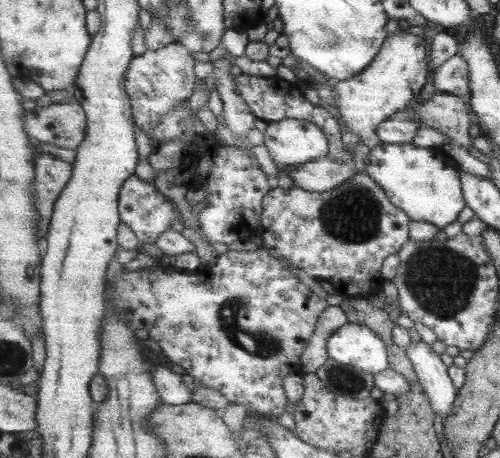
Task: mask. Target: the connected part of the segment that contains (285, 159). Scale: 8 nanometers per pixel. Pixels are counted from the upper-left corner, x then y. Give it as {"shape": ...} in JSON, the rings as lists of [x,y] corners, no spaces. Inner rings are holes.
{"shape":[[[303,119],[268,122],[265,145],[277,166],[297,166],[327,157],[330,140],[321,127]]]}

